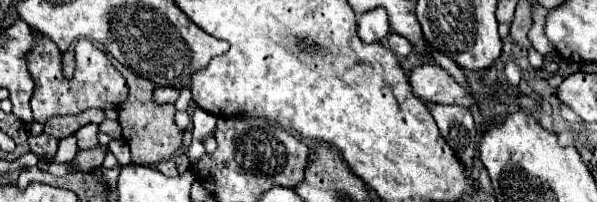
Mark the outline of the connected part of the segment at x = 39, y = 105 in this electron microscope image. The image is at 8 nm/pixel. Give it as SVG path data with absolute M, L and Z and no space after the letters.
M33 30L35 46L27 52L27 70L35 82L31 96L31 110L35 122L47 122L51 116L63 114L79 114L87 108L117 108L127 98L127 82L113 68L107 54L95 48L89 40L79 40L75 46L75 74L73 78L65 78L61 72L61 52L47 36Z

